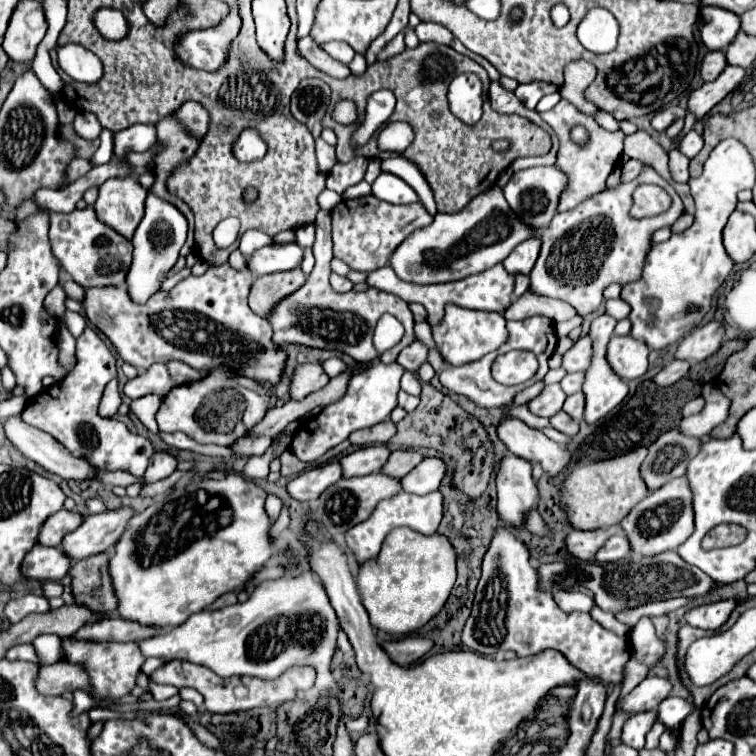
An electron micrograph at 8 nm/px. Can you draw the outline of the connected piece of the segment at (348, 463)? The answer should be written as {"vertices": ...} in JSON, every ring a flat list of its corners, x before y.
{"vertices":[[367,446,367,448,359,448,351,454,345,454,343,458,339,458,341,478,373,474,385,464,385,458,389,458,389,454,391,452,385,446]]}

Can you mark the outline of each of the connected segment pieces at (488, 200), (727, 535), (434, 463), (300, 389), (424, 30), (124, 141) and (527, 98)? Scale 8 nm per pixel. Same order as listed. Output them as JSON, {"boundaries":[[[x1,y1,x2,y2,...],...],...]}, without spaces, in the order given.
{"boundaries":[[[499,186,489,188,455,214,437,214,425,228,413,232,389,258,389,266,405,282,415,284,439,284,463,280,471,274,487,270,497,262,503,262,507,254,525,238,535,236,535,230,521,224,521,220,509,210,503,190]],[[719,524,715,526,701,542,703,550,713,550,713,548,723,548,723,546,733,546,735,540,743,540,745,530,737,524]],[[425,458,409,474,399,478,401,490,413,494,429,494,439,488,445,476,445,464,441,458]],[[301,364,297,366,291,382,291,398,301,400,311,392,321,390,327,382,329,382,329,376,325,374,321,364]],[[419,22,415,26,415,34,419,38,419,42,437,42,437,44,447,44,453,46,455,36,441,24,435,22]],[[133,124,113,134,113,156,123,158,131,152,147,152,155,144,155,126]],[[531,82,531,84,519,84,515,90,515,96,527,106,527,108,535,108,537,102,545,96,545,94,553,94,559,92,557,86,553,84,545,84,545,82]]]}

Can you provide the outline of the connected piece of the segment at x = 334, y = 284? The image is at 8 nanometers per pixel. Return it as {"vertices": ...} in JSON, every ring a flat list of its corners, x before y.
{"vertices":[[331,272,329,282,331,282,331,288,333,288,335,292,349,292,349,290,353,288,353,284,351,284,347,278,343,278,343,276,335,274,335,272]]}

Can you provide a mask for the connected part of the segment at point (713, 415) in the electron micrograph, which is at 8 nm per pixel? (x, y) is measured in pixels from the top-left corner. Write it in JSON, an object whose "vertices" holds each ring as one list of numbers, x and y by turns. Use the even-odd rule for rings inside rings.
{"vertices":[[705,384,703,390,701,390,701,396,705,398,705,408,697,416,683,418,681,424,679,424,679,430,683,434,695,436,695,438,709,434,715,426,725,422,727,410,729,410,729,404,731,404,713,384]]}

